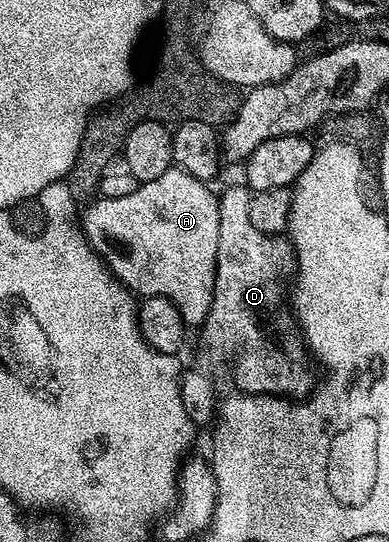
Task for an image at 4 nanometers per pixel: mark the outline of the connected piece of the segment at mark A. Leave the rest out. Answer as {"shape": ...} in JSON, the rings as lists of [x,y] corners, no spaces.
{"shape":[[[171,166],[167,172],[160,174],[160,178],[141,181],[138,188],[132,190],[132,194],[91,199],[91,204],[83,210],[80,219],[80,227],[86,233],[91,248],[106,261],[114,277],[139,297],[168,298],[190,330],[197,329],[206,321],[214,293],[214,271],[220,242],[220,210],[218,196],[210,187],[207,181],[188,174],[182,168]]]}

